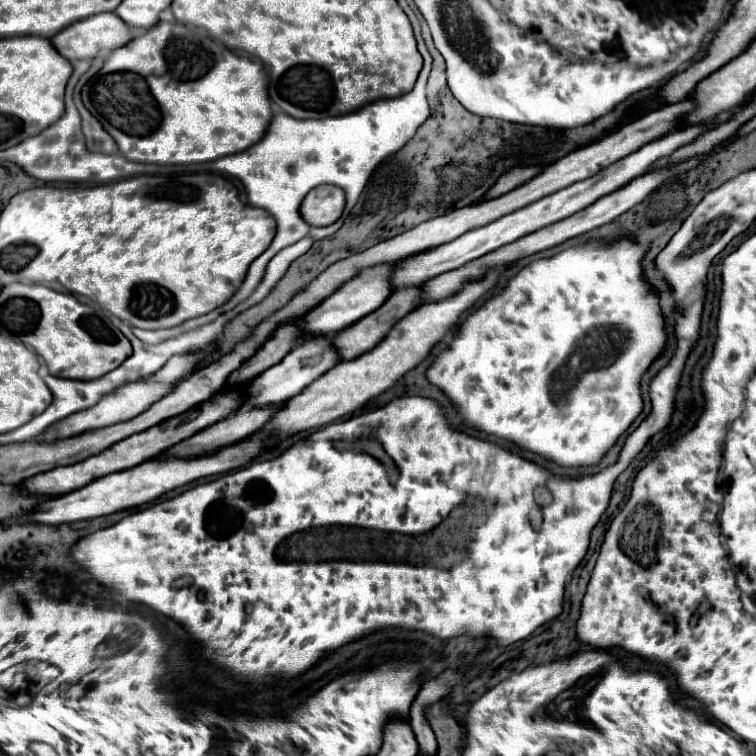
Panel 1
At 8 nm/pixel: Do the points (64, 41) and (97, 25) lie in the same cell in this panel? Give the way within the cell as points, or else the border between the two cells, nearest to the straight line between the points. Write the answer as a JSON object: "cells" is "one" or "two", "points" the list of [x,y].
{"cells":"one","points":[[65,38]]}

